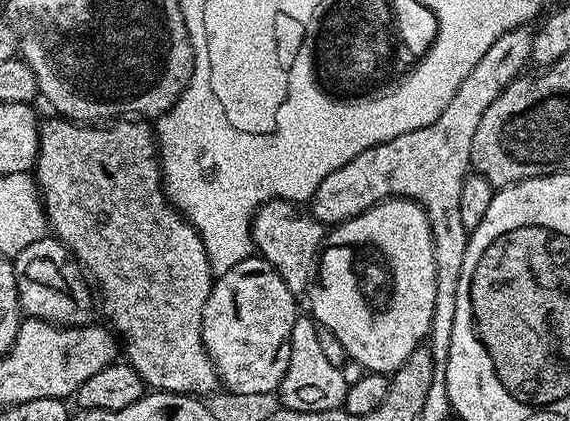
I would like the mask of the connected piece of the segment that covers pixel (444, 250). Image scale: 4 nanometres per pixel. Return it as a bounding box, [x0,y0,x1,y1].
[308,27,534,296]

